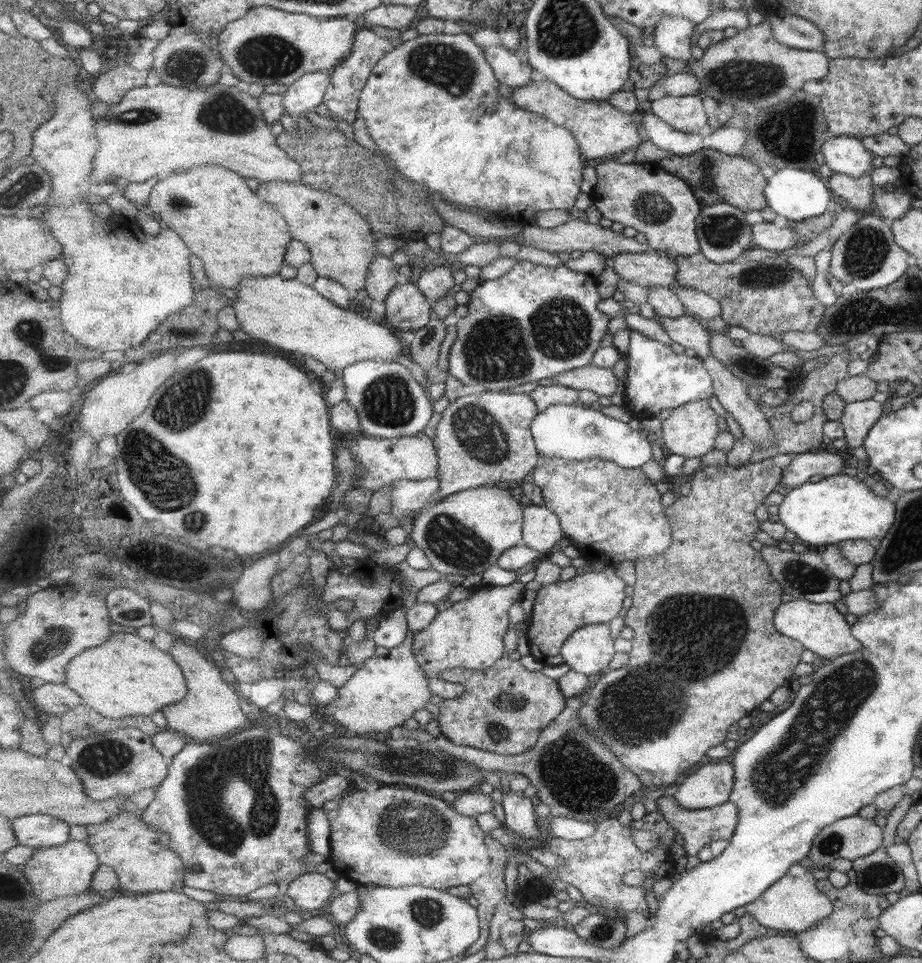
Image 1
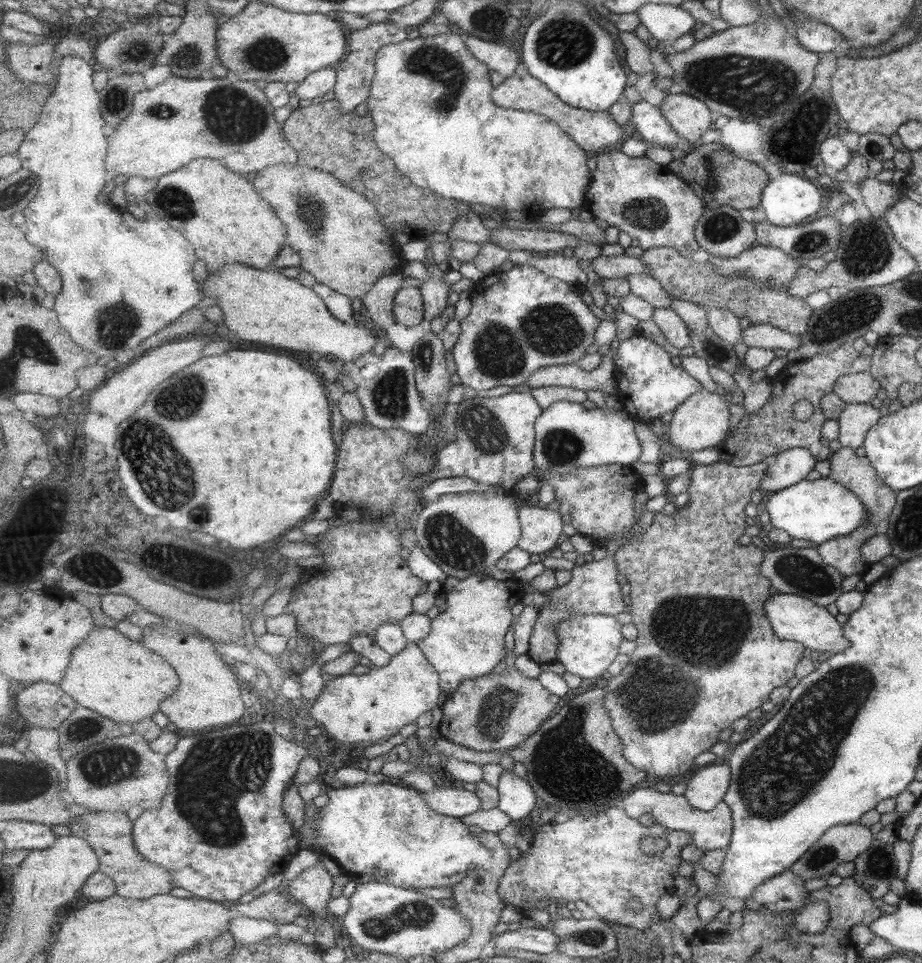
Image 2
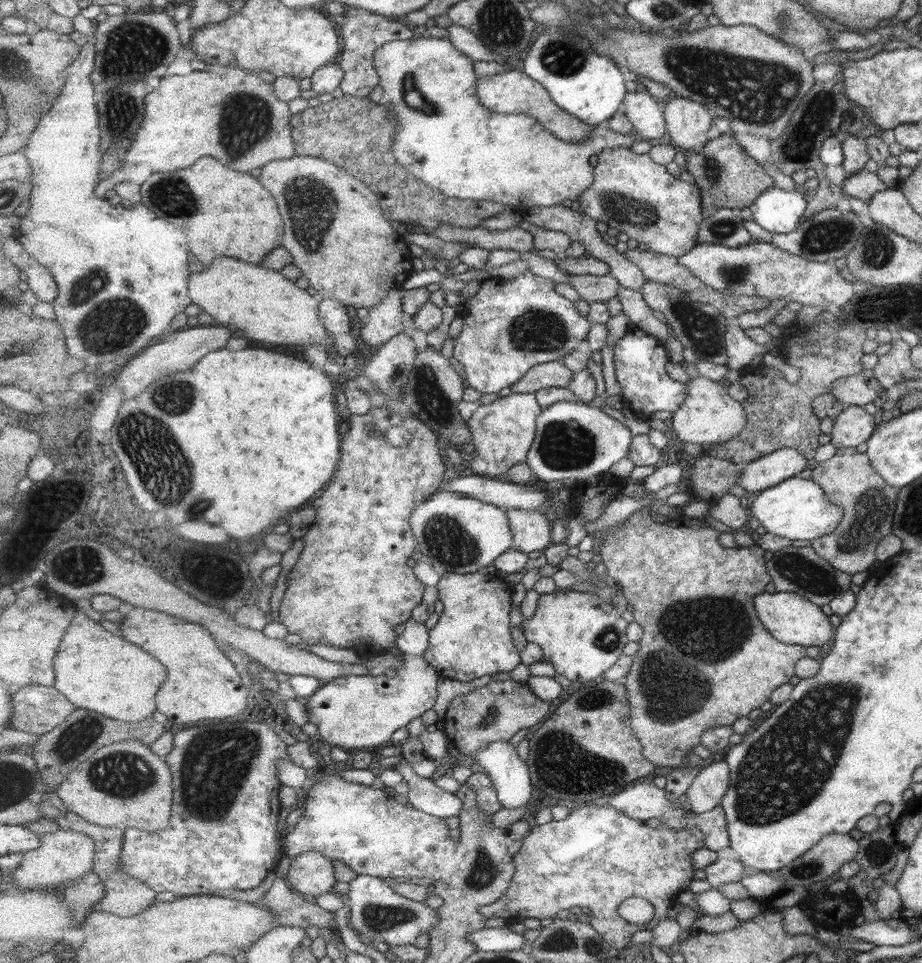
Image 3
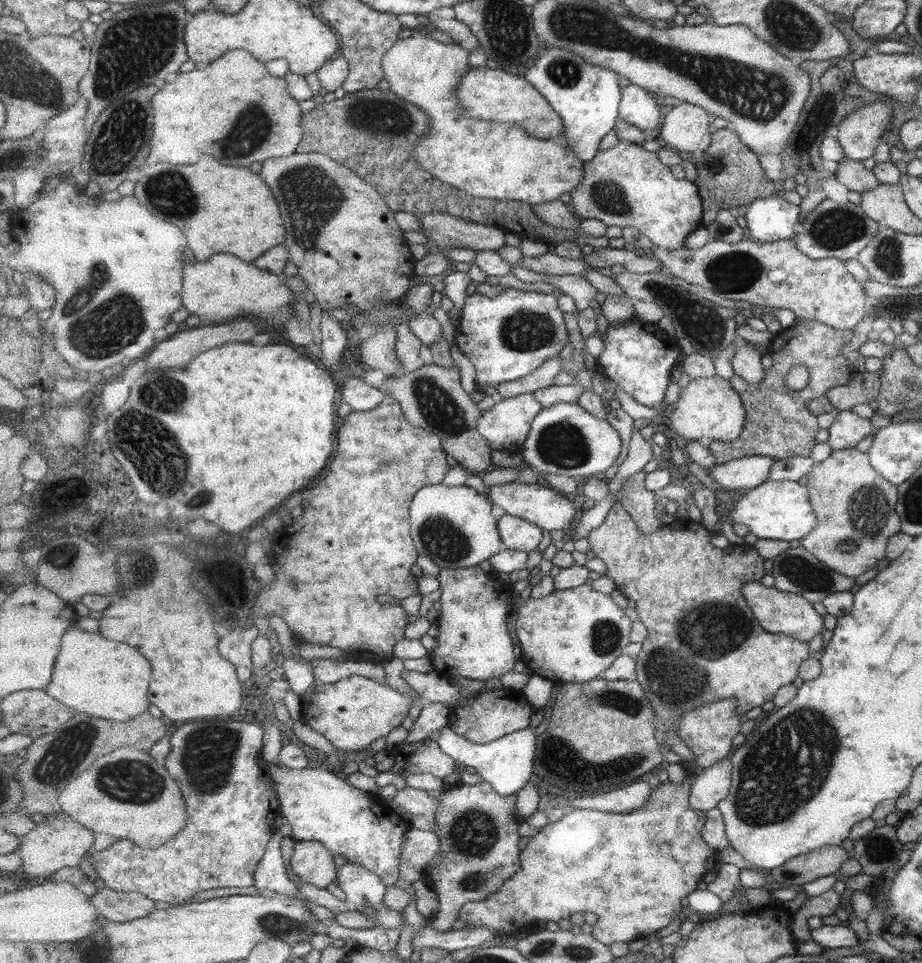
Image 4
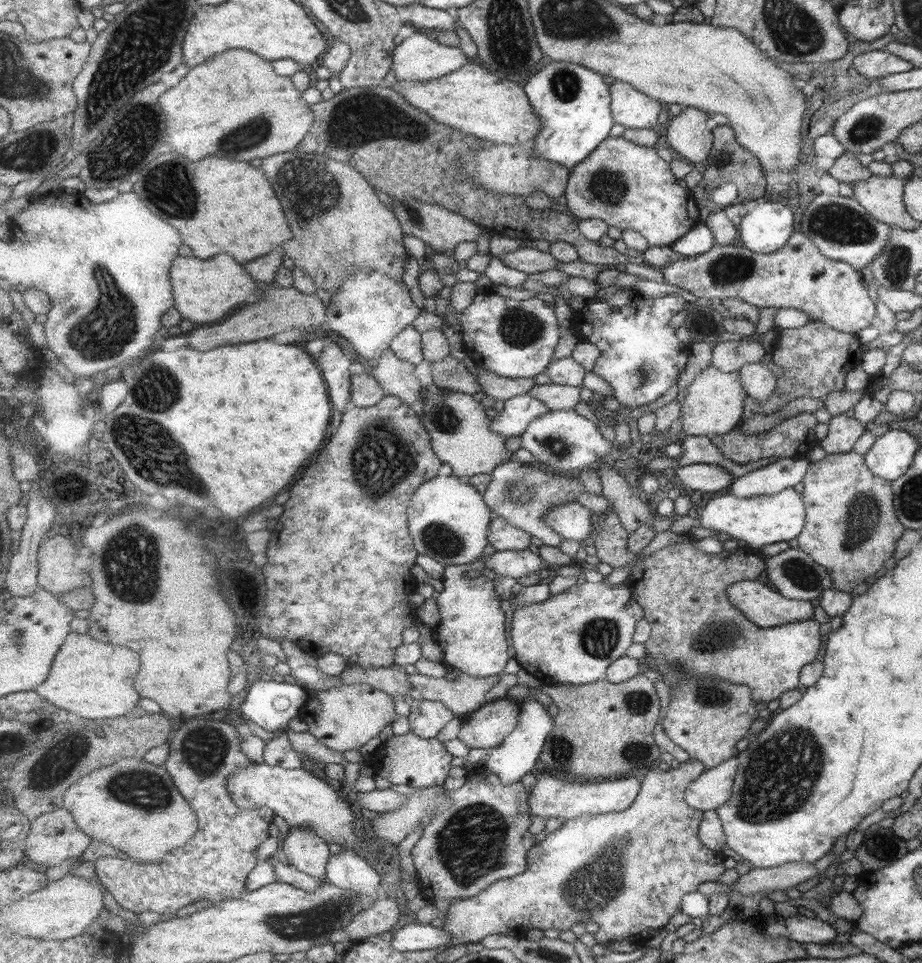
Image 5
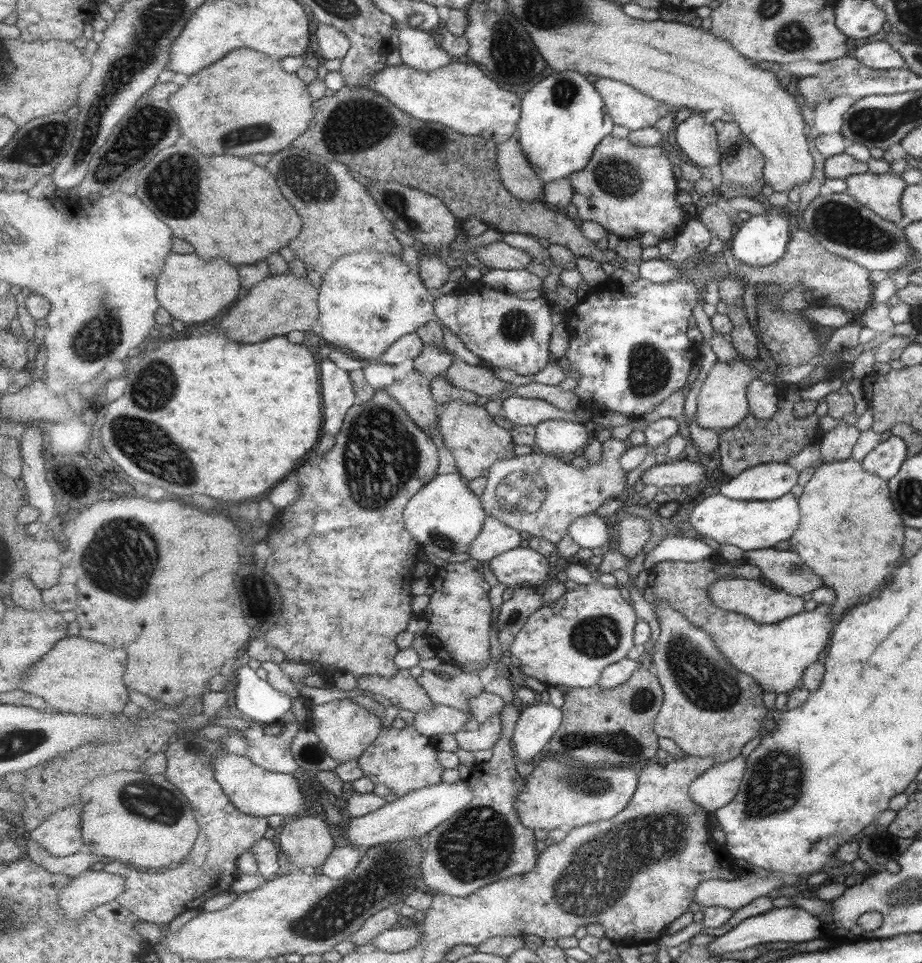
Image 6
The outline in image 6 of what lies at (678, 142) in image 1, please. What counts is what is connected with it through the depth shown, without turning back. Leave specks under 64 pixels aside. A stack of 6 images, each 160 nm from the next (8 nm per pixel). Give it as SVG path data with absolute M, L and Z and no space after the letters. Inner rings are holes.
M599 77L594 85L603 97L607 112L614 123L631 131L651 128L663 116L667 116L668 111L673 111L666 102L655 100L621 80Z

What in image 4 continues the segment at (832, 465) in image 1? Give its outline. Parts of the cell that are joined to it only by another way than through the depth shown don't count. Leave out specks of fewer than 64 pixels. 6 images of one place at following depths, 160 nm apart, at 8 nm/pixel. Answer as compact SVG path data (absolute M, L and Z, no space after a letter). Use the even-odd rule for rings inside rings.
M746 456L723 464L716 462L707 472L723 490L750 490L767 479L773 461L767 456Z

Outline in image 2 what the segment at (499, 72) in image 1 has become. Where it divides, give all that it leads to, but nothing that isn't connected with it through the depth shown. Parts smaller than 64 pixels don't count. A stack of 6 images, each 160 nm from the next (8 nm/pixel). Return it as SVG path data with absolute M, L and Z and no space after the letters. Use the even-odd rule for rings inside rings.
M468 34L466 45L479 60L483 61L483 64L505 77L513 76L519 71L517 67L519 66L519 54L503 44Z

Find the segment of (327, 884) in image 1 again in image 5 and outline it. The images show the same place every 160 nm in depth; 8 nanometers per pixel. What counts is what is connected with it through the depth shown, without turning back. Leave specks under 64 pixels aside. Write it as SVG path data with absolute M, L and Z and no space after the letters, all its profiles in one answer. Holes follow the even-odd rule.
M290 827L282 850L289 864L301 872L323 880L331 856L330 842L320 837L311 827Z

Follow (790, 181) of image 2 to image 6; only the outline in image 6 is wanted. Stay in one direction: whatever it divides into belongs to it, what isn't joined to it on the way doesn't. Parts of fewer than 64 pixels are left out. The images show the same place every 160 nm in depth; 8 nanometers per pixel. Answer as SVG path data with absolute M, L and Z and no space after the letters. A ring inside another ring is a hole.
M772 210L750 217L732 238L734 258L751 267L767 267L779 261L786 252L787 224Z

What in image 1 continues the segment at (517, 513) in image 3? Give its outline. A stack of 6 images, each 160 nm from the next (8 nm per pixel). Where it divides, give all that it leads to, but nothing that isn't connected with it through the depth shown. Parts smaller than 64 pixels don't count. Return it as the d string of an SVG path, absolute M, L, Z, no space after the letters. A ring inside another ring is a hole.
M528 505L524 509L524 540L523 544L540 553L546 553L558 544L561 538L566 538L562 522L551 509L546 506Z

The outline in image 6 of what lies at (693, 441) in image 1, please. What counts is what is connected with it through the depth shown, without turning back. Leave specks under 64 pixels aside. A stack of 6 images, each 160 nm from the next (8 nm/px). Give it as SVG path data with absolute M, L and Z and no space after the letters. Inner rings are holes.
M743 361L716 362L700 388L696 419L706 429L724 431L733 428L750 415L748 388L758 374Z

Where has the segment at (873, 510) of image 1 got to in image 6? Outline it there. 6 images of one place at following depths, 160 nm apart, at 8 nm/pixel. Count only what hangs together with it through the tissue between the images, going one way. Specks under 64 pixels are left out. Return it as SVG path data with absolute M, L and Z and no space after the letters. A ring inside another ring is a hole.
M713 492L698 503L689 515L690 524L698 536L721 544L733 544L743 551L771 548L777 542L789 539L798 530L800 518L798 499L791 493L775 500L733 500L720 492Z

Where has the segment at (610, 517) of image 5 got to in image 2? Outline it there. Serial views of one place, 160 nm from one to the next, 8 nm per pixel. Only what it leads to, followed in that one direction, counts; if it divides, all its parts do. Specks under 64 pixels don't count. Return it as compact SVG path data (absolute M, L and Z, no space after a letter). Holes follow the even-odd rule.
M727 462L696 465L692 473L692 483L688 490L689 500L687 505L675 511L671 517L667 517L660 512L657 513L653 523L642 536L641 541L633 541L620 546L616 550L615 560L618 572L624 575L630 584L632 622L636 624L640 635L636 641L637 647L631 655L629 667L621 675L612 677L605 686L605 708L609 712L609 718L614 722L613 728L615 728L617 736L625 744L625 751L623 752L627 760L630 760L631 764L634 764L637 768L643 769L651 776L654 776L657 781L667 781L667 777L670 778L671 775L687 774L691 770L691 766L695 764L695 758L699 754L709 752L709 749L719 742L719 734L723 730L731 728L731 724L737 722L739 718L749 716L749 712L760 708L761 704L770 699L771 692L775 688L787 684L789 678L793 676L793 668L797 667L799 659L802 658L801 652L803 652L804 646L798 642L781 640L775 636L770 628L770 621L766 620L766 612L762 606L765 600L770 597L768 591L770 580L767 580L767 577L764 577L761 573L764 552L753 544L745 548L741 544L737 544L737 540L745 534L748 526L745 506L751 502L751 492L755 489L759 490L759 479L762 479L763 474L767 472L768 467L762 462L752 464L749 467L739 467L731 463L727 464ZM709 596L711 598L743 598L743 600L739 600L739 604L743 606L743 610L747 614L737 614L737 600L709 600Z

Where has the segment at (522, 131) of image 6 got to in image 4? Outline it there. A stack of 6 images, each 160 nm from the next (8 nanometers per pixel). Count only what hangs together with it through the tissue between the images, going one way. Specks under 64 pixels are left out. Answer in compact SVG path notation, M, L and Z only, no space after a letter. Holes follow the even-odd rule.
M555 48L549 50L525 76L563 119L565 128L561 137L570 150L585 163L593 160L603 139L619 124L622 99L619 74L604 66L589 64L576 52Z

